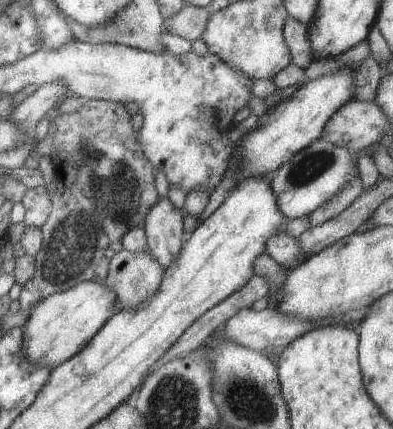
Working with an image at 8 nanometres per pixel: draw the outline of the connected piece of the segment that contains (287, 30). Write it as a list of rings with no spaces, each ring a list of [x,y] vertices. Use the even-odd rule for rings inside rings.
[[[286,16],[283,25],[283,36],[288,46],[292,63],[303,70],[314,60],[309,48],[306,26],[295,17]]]

